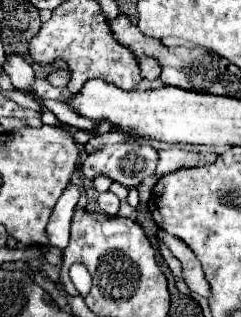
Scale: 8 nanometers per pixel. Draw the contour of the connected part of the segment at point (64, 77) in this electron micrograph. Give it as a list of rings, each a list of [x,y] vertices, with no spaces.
[[[58,69],[48,77],[48,83],[54,85],[54,87],[66,87],[68,81],[70,81],[70,73],[64,71],[64,69]]]

